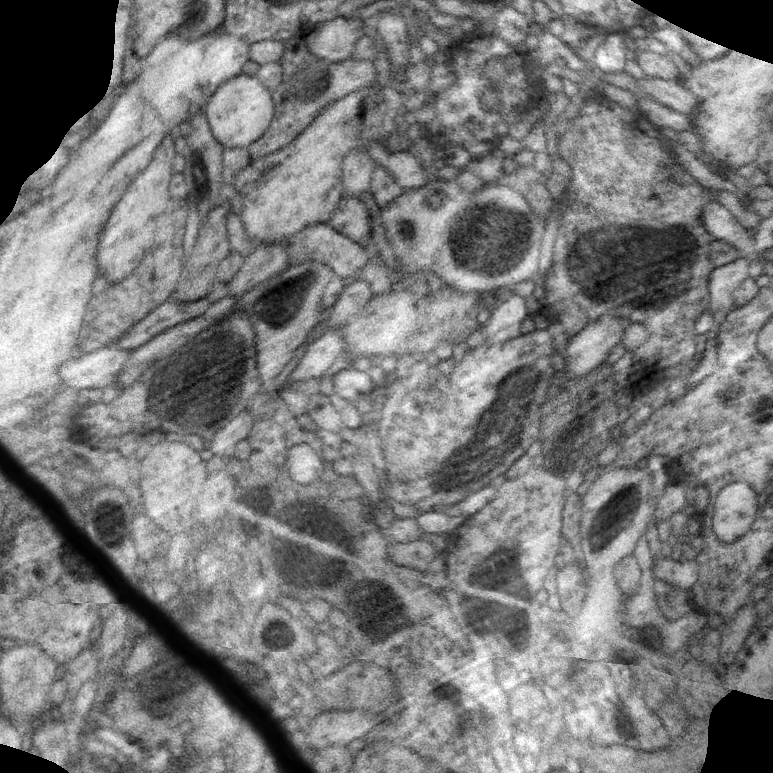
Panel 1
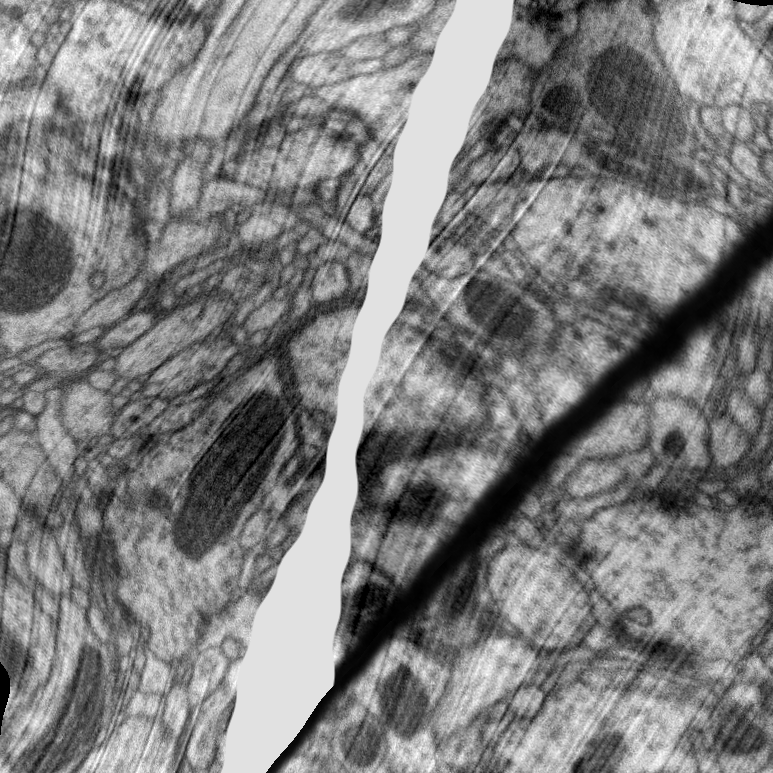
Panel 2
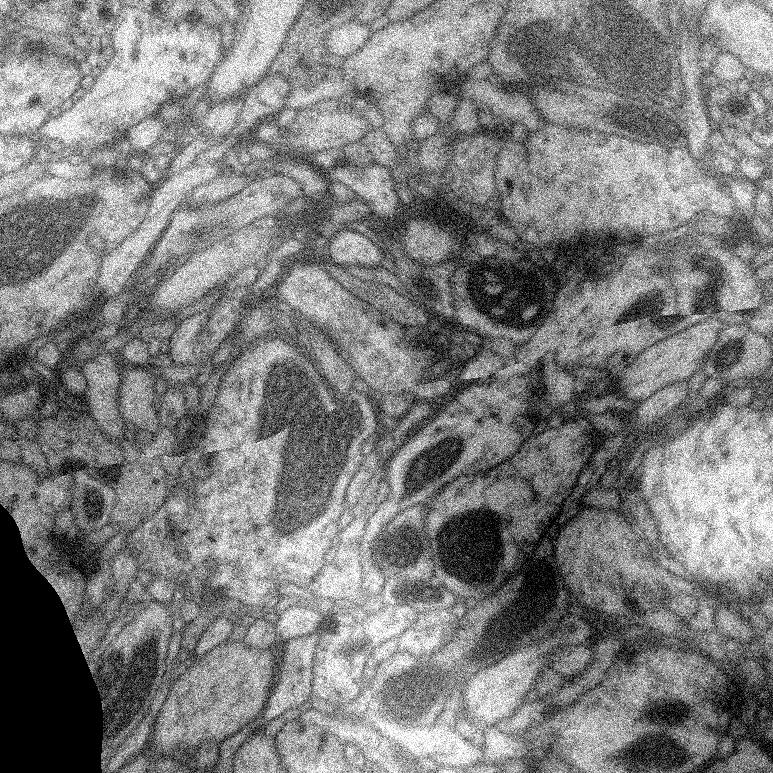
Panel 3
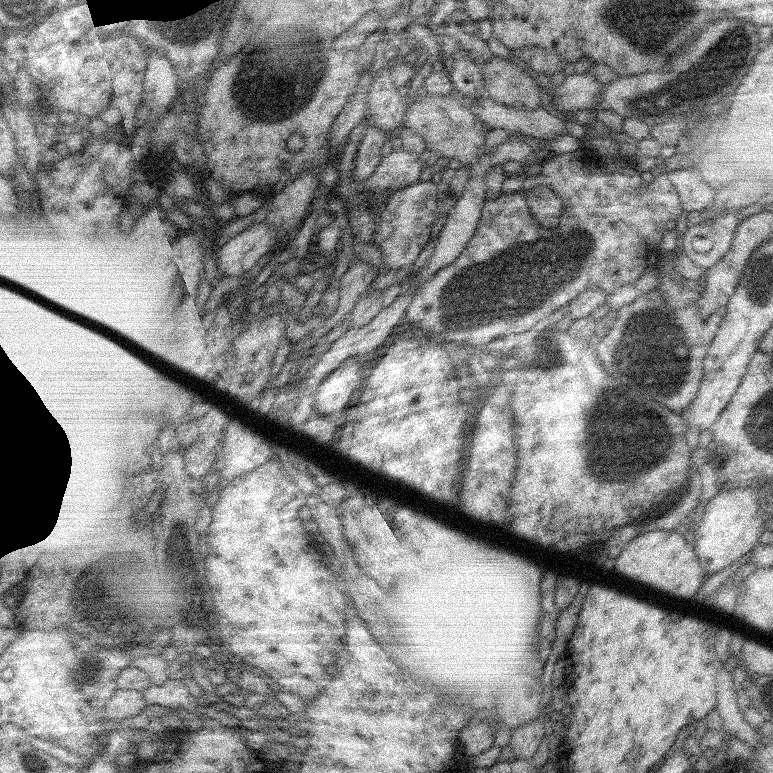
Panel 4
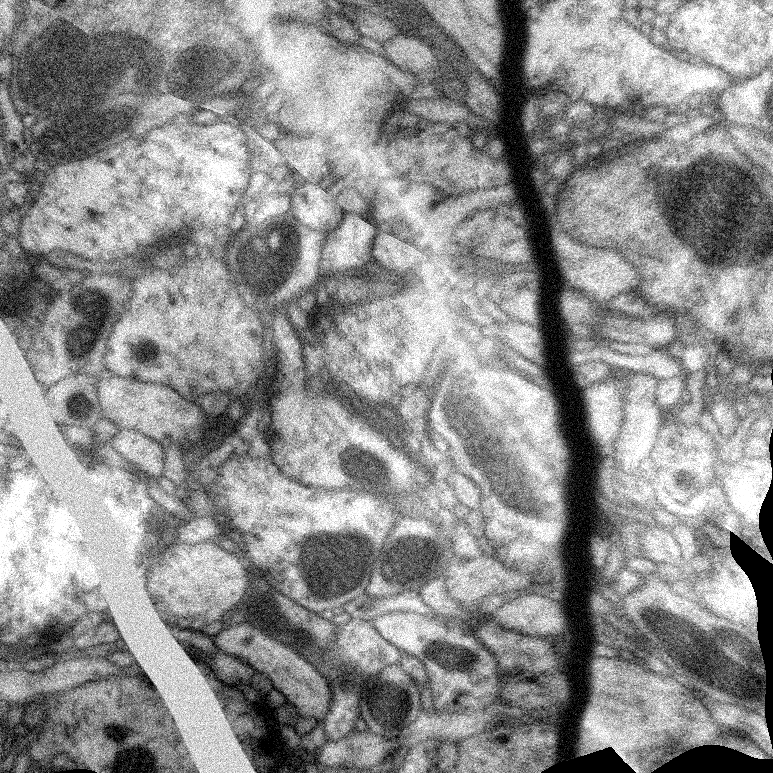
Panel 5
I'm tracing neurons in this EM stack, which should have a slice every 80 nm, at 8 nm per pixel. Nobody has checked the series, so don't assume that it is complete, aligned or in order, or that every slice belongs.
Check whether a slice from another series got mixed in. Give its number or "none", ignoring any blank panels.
1

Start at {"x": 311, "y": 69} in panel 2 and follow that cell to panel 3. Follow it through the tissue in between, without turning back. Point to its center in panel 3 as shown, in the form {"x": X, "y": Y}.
{"x": 344, "y": 41}

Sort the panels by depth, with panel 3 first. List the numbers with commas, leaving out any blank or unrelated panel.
3, 5, 2, 4

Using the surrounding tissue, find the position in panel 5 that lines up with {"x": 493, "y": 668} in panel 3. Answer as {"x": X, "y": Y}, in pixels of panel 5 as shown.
{"x": 312, "y": 672}

